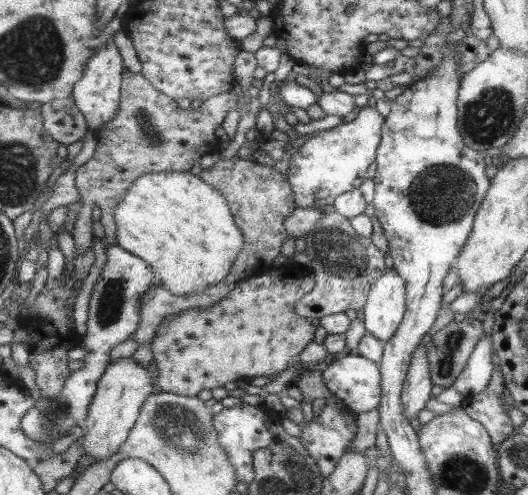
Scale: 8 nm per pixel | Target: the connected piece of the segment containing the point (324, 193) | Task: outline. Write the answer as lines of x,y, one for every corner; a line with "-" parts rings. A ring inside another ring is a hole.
363,106
352,121
313,132
313,136
309,136
288,161
285,177
293,192
292,201
295,207
326,213
332,209
335,197
358,189
365,179
367,167
377,155
382,139
383,119
375,107

